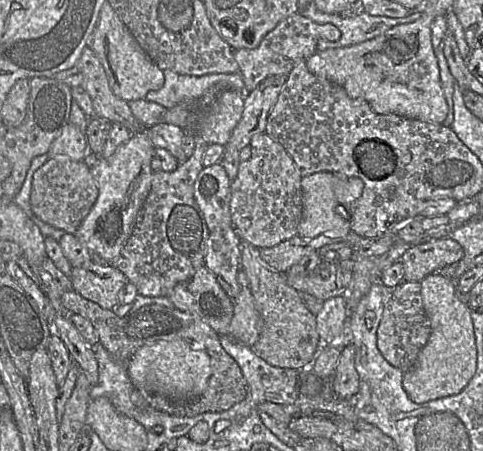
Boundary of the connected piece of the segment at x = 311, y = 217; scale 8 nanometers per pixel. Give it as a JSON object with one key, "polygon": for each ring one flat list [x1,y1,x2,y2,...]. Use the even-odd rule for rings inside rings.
{"polygon":[[328,171,305,175,301,180,303,194,303,213,298,227,302,237,316,237,328,231,352,231,350,215,355,209,355,202,360,198,364,182,358,177,347,177],[337,205,346,208,348,217,336,212]]}

